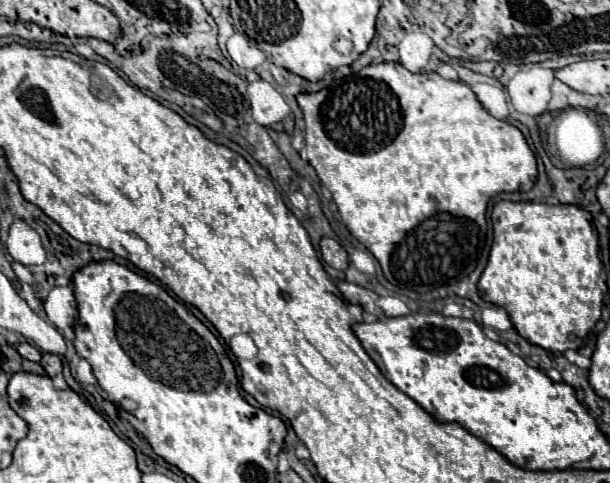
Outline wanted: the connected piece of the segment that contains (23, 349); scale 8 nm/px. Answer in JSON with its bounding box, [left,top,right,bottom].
[16,342,40,362]

